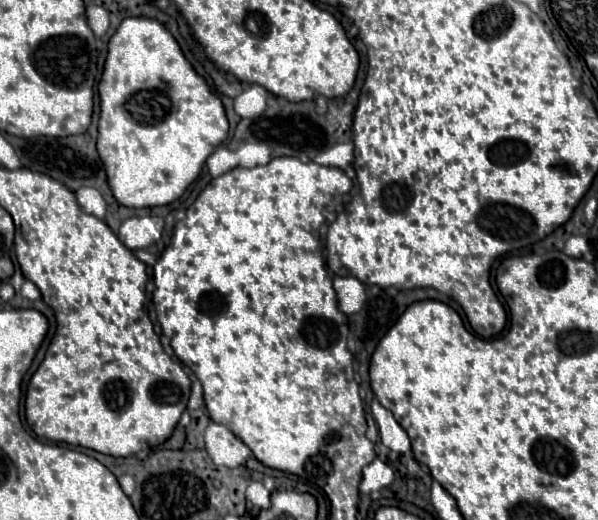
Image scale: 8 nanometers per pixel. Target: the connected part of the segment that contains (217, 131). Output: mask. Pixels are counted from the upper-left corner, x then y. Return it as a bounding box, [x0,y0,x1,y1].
[96,18,228,206]

